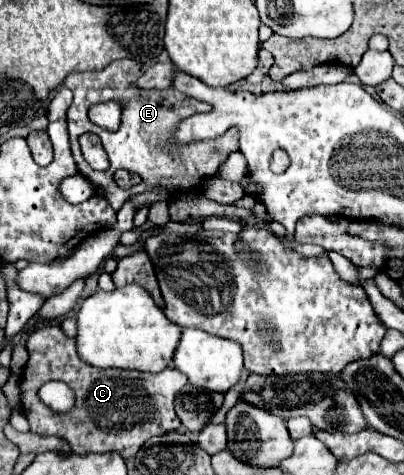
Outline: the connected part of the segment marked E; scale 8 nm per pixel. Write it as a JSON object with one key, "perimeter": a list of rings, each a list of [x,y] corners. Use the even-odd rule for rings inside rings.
{"perimeter":[[[124,59],[124,65],[122,63],[114,65],[114,61],[112,61],[106,69],[114,69],[114,67],[124,67],[124,71],[108,71],[102,75],[98,75],[98,71],[72,73],[64,81],[64,85],[74,93],[74,101],[66,115],[68,115],[68,131],[70,131],[70,141],[72,141],[72,155],[78,165],[78,171],[92,183],[96,195],[102,197],[102,193],[104,193],[104,199],[112,205],[114,211],[118,211],[124,205],[124,201],[128,201],[132,195],[144,193],[154,187],[168,187],[174,197],[180,197],[194,189],[196,189],[196,193],[202,193],[204,179],[216,173],[216,169],[228,157],[228,153],[238,151],[238,129],[230,127],[224,135],[220,135],[216,139],[190,143],[184,147],[164,151],[158,147],[158,143],[164,139],[164,135],[168,135],[172,131],[172,125],[176,125],[180,119],[194,115],[198,111],[210,111],[212,105],[202,103],[192,97],[180,99],[180,93],[174,91],[172,87],[164,89],[164,91],[138,91],[134,87],[134,81],[140,77],[140,65],[134,59]],[[111,100],[118,101],[124,108],[122,125],[120,125],[120,131],[116,131],[116,133],[104,131],[98,125],[92,125],[88,121],[88,109],[94,103]],[[88,101],[90,101],[90,107],[88,107]],[[82,133],[94,133],[102,139],[102,147],[110,159],[110,167],[106,171],[94,171],[84,161],[84,155],[78,145],[78,135],[82,135]],[[118,169],[130,169],[130,171],[138,173],[142,177],[142,183],[134,185],[130,189],[120,189],[114,181],[114,173]]]}

